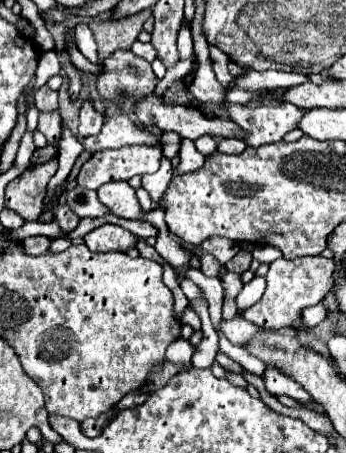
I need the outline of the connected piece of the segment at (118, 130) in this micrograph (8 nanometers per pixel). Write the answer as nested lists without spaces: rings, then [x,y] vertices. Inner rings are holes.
[[[106,115],[104,127],[98,135],[82,139],[84,151],[104,151],[104,149],[120,149],[124,145],[154,145],[158,139],[148,131],[136,127],[128,115]]]

